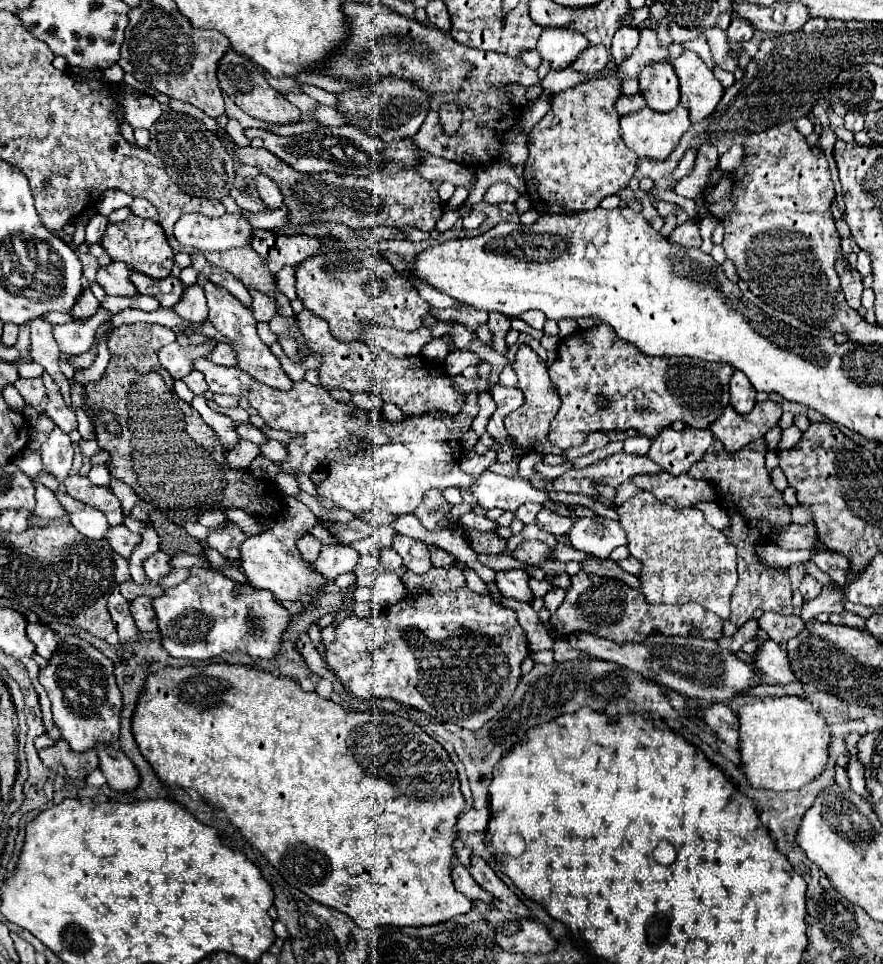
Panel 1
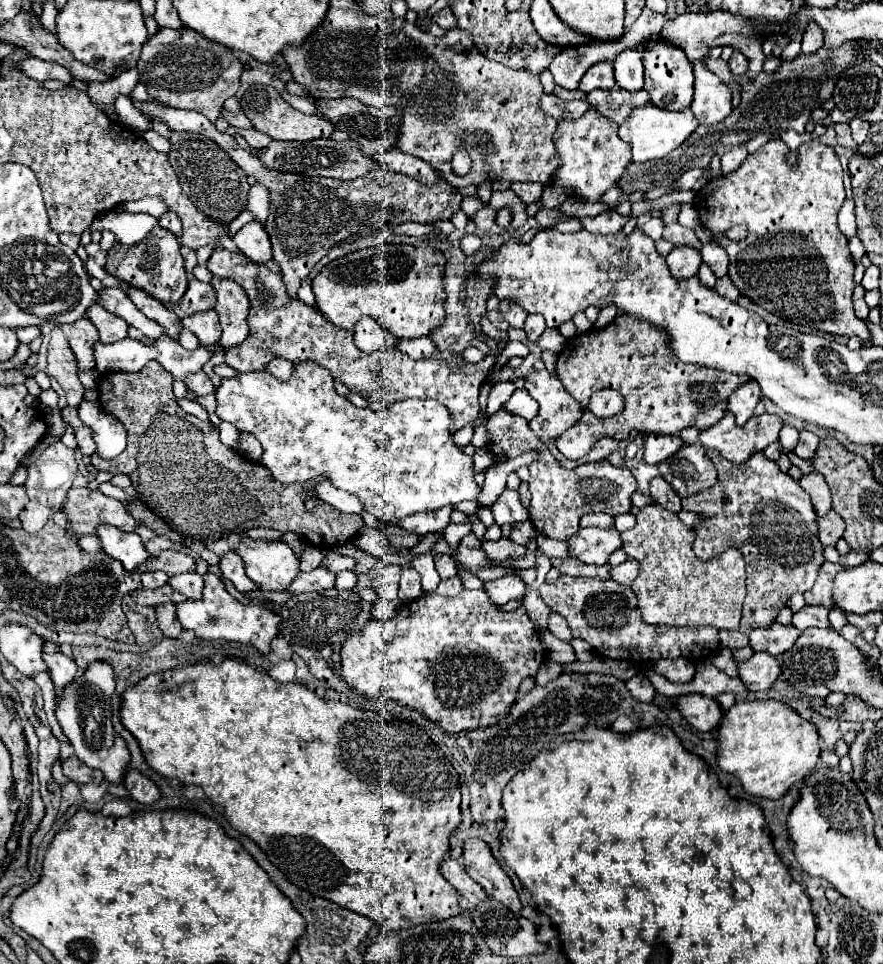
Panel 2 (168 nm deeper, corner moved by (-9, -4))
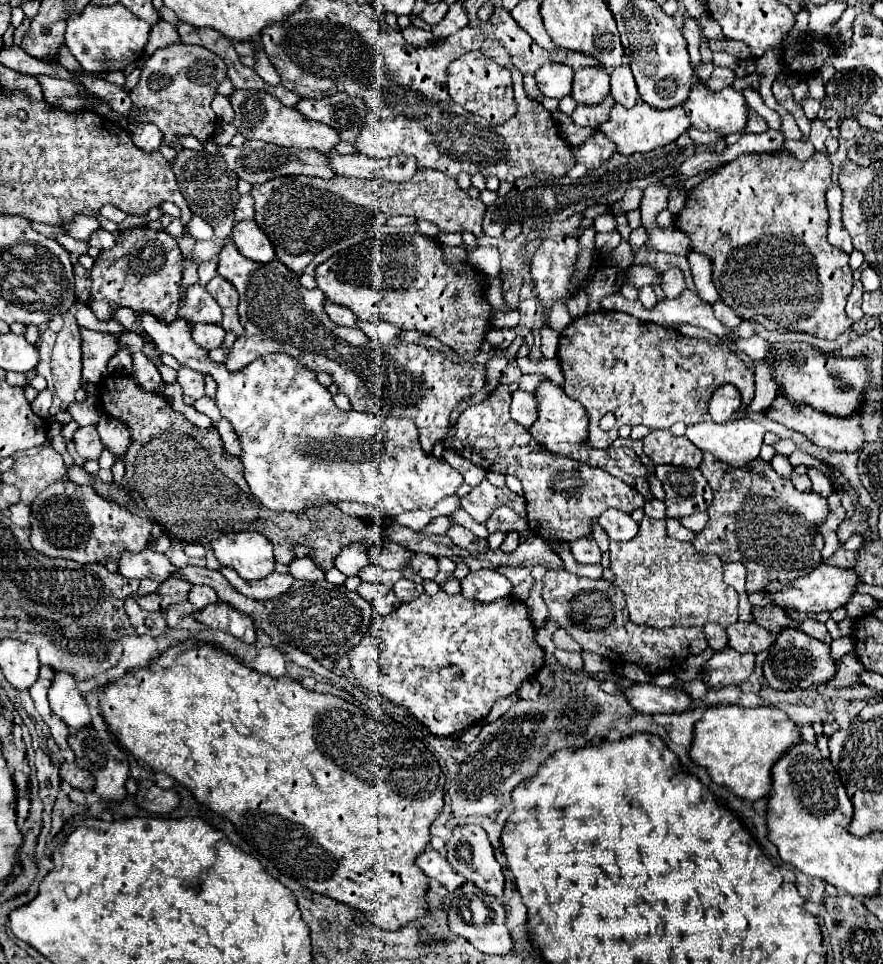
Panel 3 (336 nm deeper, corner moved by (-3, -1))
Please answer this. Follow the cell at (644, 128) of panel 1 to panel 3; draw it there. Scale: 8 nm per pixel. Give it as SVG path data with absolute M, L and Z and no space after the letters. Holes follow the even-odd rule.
M639 99L637 105L631 109L619 107L615 103L611 113L609 113L609 119L599 125L599 131L603 131L605 137L615 143L617 153L631 155L631 153L649 153L655 147L663 147L663 145L675 141L679 135L683 135L687 131L687 127L689 127L689 119L687 119L681 105L675 109L659 111L659 109L653 109Z

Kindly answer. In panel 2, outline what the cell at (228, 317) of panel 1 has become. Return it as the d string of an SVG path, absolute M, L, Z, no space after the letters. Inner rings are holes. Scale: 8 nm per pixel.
M213 276L211 286L215 288L217 294L217 304L215 312L219 314L219 322L223 328L219 344L223 348L233 348L249 338L249 324L247 324L247 314L249 314L249 298L241 290L239 284Z

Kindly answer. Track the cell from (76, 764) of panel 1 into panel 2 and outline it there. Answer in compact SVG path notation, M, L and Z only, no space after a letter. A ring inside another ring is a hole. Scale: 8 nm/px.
M75 756L73 758L67 758L63 764L63 774L71 780L71 782L77 782L77 784L101 784L105 780L103 772L101 770L93 770L89 766L85 766L81 760L77 760Z

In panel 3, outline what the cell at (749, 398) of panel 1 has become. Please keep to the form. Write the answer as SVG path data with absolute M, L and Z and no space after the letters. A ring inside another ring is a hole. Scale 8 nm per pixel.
M721 385L713 391L709 401L709 415L715 423L725 423L741 407L739 391L731 385Z

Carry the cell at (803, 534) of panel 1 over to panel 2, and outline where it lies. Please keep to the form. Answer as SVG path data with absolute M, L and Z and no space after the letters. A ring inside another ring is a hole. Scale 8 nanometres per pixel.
M833 510L827 516L817 518L817 526L819 526L817 538L823 546L835 546L835 542L843 536L843 530L845 530L845 524L837 514L833 514Z

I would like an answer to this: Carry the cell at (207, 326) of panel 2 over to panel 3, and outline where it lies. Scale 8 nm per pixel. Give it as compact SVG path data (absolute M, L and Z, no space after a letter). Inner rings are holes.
M199 323L193 327L193 341L199 347L203 347L205 351L217 349L223 343L223 337L225 337L225 331L219 325L201 325Z

